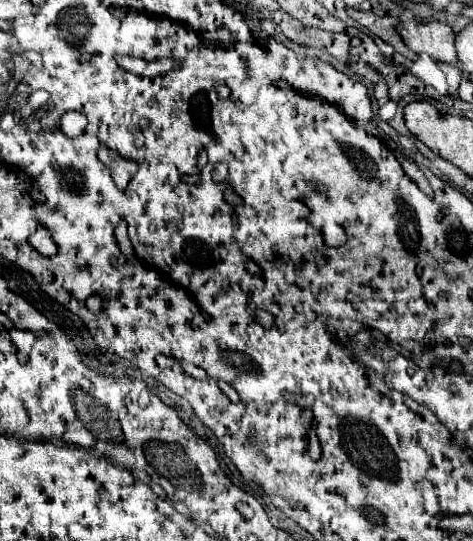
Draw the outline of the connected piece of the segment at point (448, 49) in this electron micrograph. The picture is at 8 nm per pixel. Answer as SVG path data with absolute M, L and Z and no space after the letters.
M415 18L403 20L397 26L403 42L417 54L425 52L437 62L457 64L455 32L443 22L419 22Z

